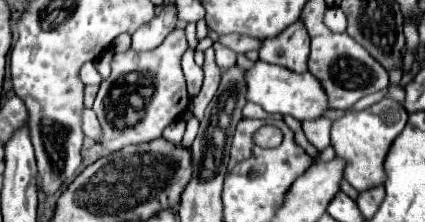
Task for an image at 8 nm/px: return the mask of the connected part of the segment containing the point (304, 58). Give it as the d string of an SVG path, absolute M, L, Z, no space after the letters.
M302 21L292 23L276 37L262 39L260 45L262 61L286 67L294 73L308 71L308 53L310 53L310 39Z

